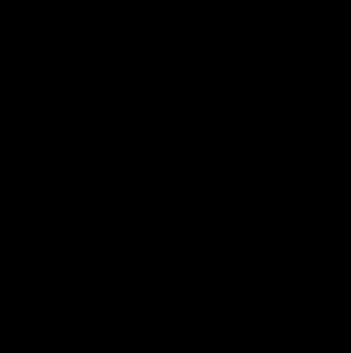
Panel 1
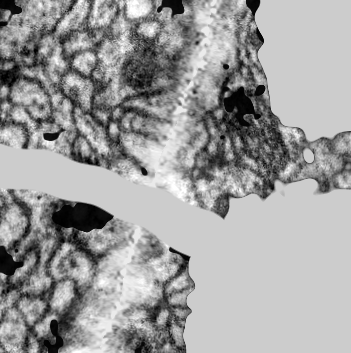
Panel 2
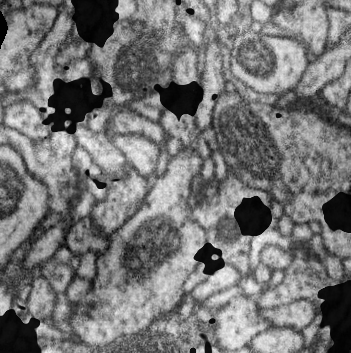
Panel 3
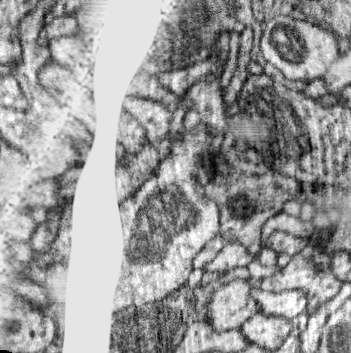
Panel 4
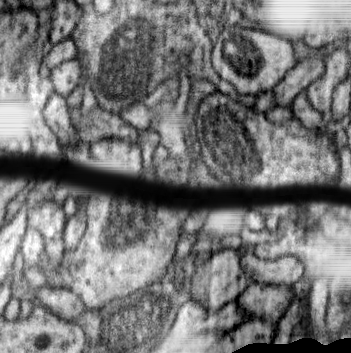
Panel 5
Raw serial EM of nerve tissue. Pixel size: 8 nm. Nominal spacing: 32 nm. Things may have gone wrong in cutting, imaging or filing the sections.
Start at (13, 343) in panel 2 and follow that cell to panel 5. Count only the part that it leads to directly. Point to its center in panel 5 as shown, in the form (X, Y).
(31, 245)

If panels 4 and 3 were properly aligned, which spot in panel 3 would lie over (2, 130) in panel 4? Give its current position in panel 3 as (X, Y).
(27, 160)

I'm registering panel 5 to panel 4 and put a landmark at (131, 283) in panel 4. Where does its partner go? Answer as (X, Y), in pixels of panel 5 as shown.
(113, 271)

